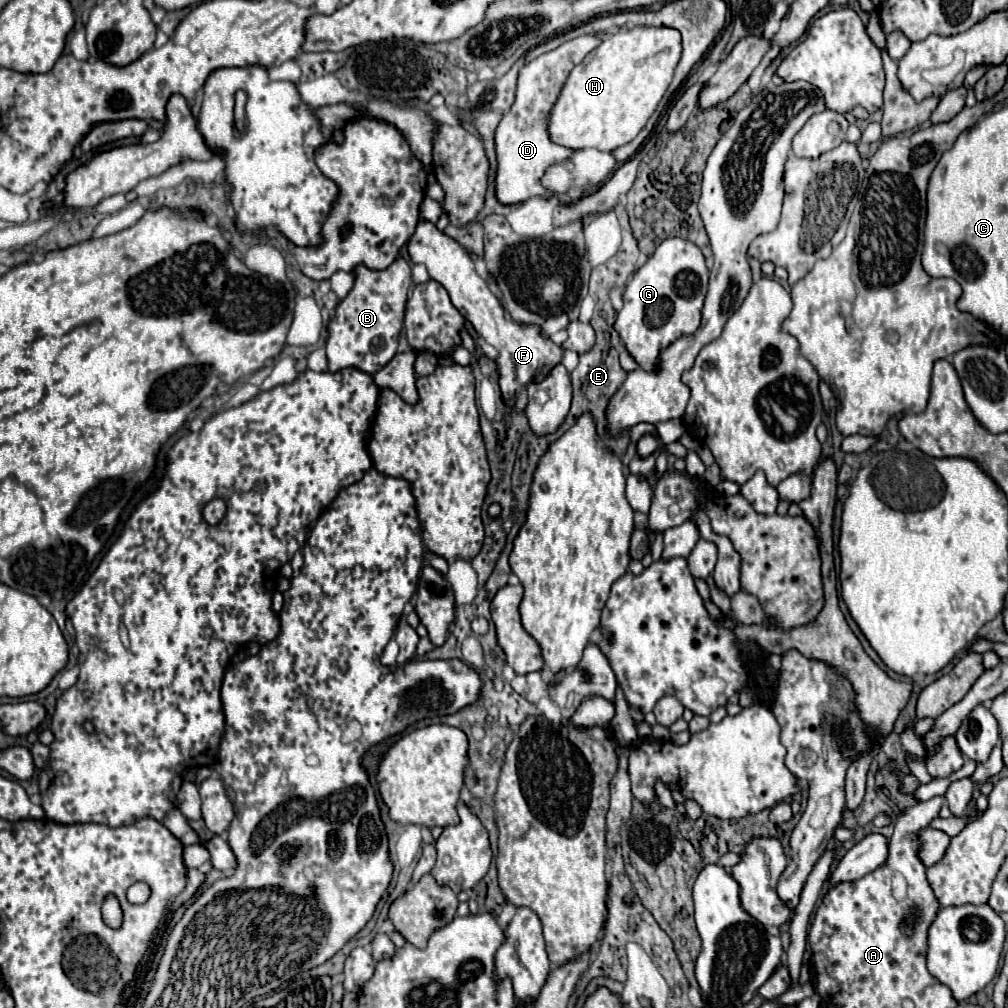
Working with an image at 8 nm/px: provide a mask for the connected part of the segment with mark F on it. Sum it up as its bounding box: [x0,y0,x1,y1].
[408,219,562,405]

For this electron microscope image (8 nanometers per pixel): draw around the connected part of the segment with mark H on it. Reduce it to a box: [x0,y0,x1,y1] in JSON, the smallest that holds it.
[548,25,680,151]

